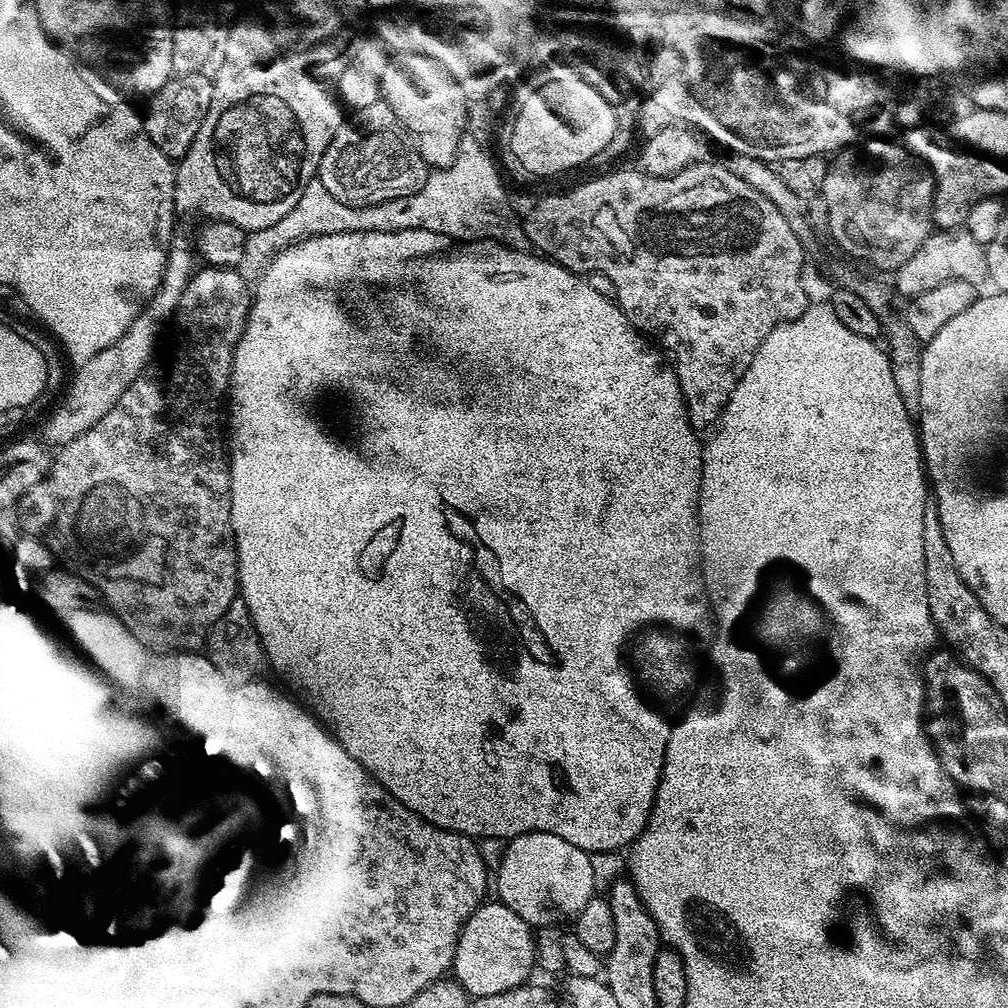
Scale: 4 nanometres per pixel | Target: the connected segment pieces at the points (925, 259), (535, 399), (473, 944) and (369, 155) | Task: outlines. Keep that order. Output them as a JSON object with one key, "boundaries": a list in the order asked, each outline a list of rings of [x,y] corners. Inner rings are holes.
{"boundaries":[[[[967,227],[946,228],[933,231],[932,235],[902,262],[902,266],[895,269],[896,284],[894,288],[907,298],[914,298],[942,282],[951,280],[970,280],[980,282],[988,276],[988,254],[985,245],[979,244],[974,234],[968,232]]],[[[365,228],[365,229],[363,229],[363,230],[349,230],[349,231],[347,231],[347,232],[342,232],[342,233],[326,233],[326,234],[322,234],[322,235],[321,235],[321,236],[312,236],[312,237],[306,237],[306,238],[305,238],[305,239],[304,239],[304,240],[295,240],[295,242],[293,242],[293,243],[292,243],[292,244],[288,244],[288,245],[287,245],[287,246],[286,246],[286,247],[284,247],[284,248],[282,248],[282,249],[279,249],[279,251],[277,251],[277,252],[276,252],[276,253],[275,253],[275,255],[273,255],[273,256],[272,256],[272,257],[271,257],[271,259],[269,259],[269,260],[272,260],[272,259],[273,259],[273,260],[272,260],[272,261],[270,261],[270,262],[269,262],[269,264],[268,264],[268,265],[266,265],[266,266],[265,266],[265,268],[264,268],[264,273],[262,273],[262,274],[261,274],[261,276],[260,276],[260,281],[258,281],[258,282],[257,282],[257,284],[254,284],[254,295],[253,295],[253,297],[252,297],[252,309],[251,309],[251,310],[250,310],[250,314],[249,314],[249,315],[248,315],[248,321],[247,321],[247,322],[246,322],[246,326],[245,326],[245,327],[244,327],[244,333],[243,333],[243,334],[242,334],[242,338],[241,338],[241,339],[240,339],[240,340],[237,340],[237,341],[235,341],[235,344],[234,344],[234,347],[233,347],[233,350],[232,350],[232,383],[231,383],[231,385],[230,385],[230,455],[229,455],[229,458],[228,458],[228,469],[229,469],[229,470],[230,470],[230,512],[231,512],[231,514],[232,514],[232,532],[233,532],[233,534],[235,534],[235,535],[236,535],[236,569],[237,569],[237,576],[238,576],[238,577],[239,577],[239,579],[240,579],[240,587],[239,587],[239,589],[238,589],[238,592],[239,592],[239,595],[240,595],[240,596],[241,596],[241,597],[242,597],[242,599],[243,599],[243,600],[244,600],[244,601],[245,601],[245,602],[246,602],[246,604],[247,604],[247,606],[248,606],[248,608],[249,608],[249,609],[250,609],[250,610],[251,610],[251,614],[252,614],[252,620],[253,620],[253,621],[254,621],[254,622],[255,622],[255,626],[256,626],[256,629],[257,629],[257,630],[258,630],[258,632],[259,632],[259,634],[260,634],[260,641],[262,641],[262,642],[263,642],[263,644],[264,644],[264,652],[265,652],[265,655],[266,655],[266,660],[267,660],[267,663],[268,663],[268,664],[269,664],[269,665],[271,665],[271,667],[272,667],[272,664],[273,664],[273,666],[274,666],[274,667],[276,667],[276,668],[277,668],[277,670],[278,670],[278,671],[280,671],[280,672],[285,672],[285,674],[286,674],[286,675],[288,675],[288,676],[289,676],[289,678],[290,678],[290,679],[292,679],[292,680],[297,680],[297,682],[298,682],[298,683],[300,683],[300,684],[301,684],[301,686],[302,686],[302,687],[304,687],[304,688],[305,688],[305,690],[306,690],[306,691],[308,691],[308,692],[309,692],[309,694],[310,694],[310,695],[312,695],[312,696],[317,696],[317,698],[318,698],[318,699],[320,699],[320,700],[321,700],[321,702],[322,702],[322,703],[324,703],[324,716],[325,716],[325,717],[324,717],[324,716],[323,716],[323,719],[324,719],[324,720],[325,720],[325,721],[327,721],[327,723],[328,723],[328,724],[329,724],[329,725],[330,725],[330,728],[331,728],[331,731],[332,731],[332,732],[333,732],[333,733],[334,733],[334,735],[335,735],[335,737],[336,737],[336,739],[337,739],[337,740],[339,740],[339,741],[340,741],[340,745],[341,745],[341,746],[342,746],[342,747],[344,747],[344,749],[345,749],[345,750],[346,750],[346,751],[348,751],[348,752],[349,752],[349,753],[350,753],[350,754],[351,754],[351,755],[352,755],[352,756],[353,756],[353,758],[355,758],[355,760],[356,760],[356,761],[358,761],[358,762],[359,762],[359,763],[360,763],[360,764],[361,764],[361,766],[362,766],[362,767],[363,767],[363,768],[365,768],[365,770],[367,770],[367,772],[371,772],[371,774],[372,774],[372,777],[374,777],[374,778],[375,778],[375,779],[376,779],[376,780],[377,780],[377,781],[378,781],[378,783],[379,783],[379,784],[380,784],[380,785],[382,785],[382,786],[383,786],[383,787],[384,787],[384,788],[385,788],[385,789],[386,789],[386,790],[387,790],[387,792],[389,792],[389,794],[391,794],[391,795],[392,795],[392,796],[393,796],[393,797],[394,797],[394,798],[398,798],[398,802],[402,802],[402,803],[403,803],[403,804],[405,804],[405,805],[406,805],[406,807],[408,807],[408,809],[410,809],[410,811],[411,811],[411,812],[413,812],[413,813],[414,813],[414,814],[418,814],[418,815],[419,815],[419,816],[421,816],[421,818],[423,818],[423,820],[425,820],[425,821],[426,821],[426,822],[430,822],[430,823],[431,823],[431,824],[437,824],[437,826],[438,826],[438,827],[440,827],[440,828],[445,828],[445,829],[446,829],[446,830],[450,830],[450,831],[451,831],[451,832],[458,832],[458,833],[460,833],[460,835],[461,835],[461,836],[467,836],[467,837],[469,837],[469,838],[483,838],[483,837],[485,837],[485,836],[498,836],[498,837],[501,837],[501,838],[511,838],[511,837],[514,837],[514,836],[521,836],[521,835],[522,835],[522,834],[526,834],[526,833],[527,833],[527,832],[549,832],[549,833],[550,833],[550,834],[554,834],[554,835],[555,835],[555,836],[557,836],[557,837],[558,837],[558,838],[562,838],[562,839],[563,839],[563,840],[565,840],[565,841],[566,841],[566,842],[570,842],[570,843],[571,843],[571,844],[573,844],[573,845],[574,845],[574,846],[578,846],[578,847],[579,847],[579,848],[580,848],[580,849],[582,849],[582,851],[583,851],[583,852],[586,852],[586,853],[589,853],[589,854],[591,854],[591,853],[594,853],[594,852],[614,852],[614,853],[619,853],[619,852],[620,852],[620,851],[621,851],[621,849],[620,849],[620,848],[624,848],[624,849],[627,849],[627,848],[628,848],[628,847],[629,847],[629,845],[631,845],[631,843],[632,843],[632,841],[633,841],[633,840],[636,840],[636,839],[638,839],[638,838],[639,838],[639,837],[640,837],[640,835],[641,835],[641,834],[642,834],[642,830],[643,830],[643,829],[644,829],[644,828],[645,828],[645,827],[646,827],[646,825],[648,825],[648,819],[649,819],[649,818],[650,818],[650,814],[651,814],[651,813],[652,813],[652,807],[653,807],[653,806],[654,806],[654,798],[655,798],[655,797],[656,797],[656,787],[657,787],[657,786],[658,786],[658,785],[659,785],[659,784],[660,784],[660,775],[661,775],[661,774],[662,774],[662,770],[663,770],[663,769],[664,769],[664,755],[665,755],[665,754],[666,754],[666,746],[667,746],[667,745],[668,745],[668,743],[669,743],[669,742],[670,742],[670,734],[671,734],[671,733],[672,733],[672,726],[673,726],[673,721],[672,721],[672,720],[671,720],[671,719],[669,719],[669,720],[668,720],[668,716],[667,716],[667,714],[666,714],[666,713],[664,713],[664,707],[666,707],[666,706],[667,706],[667,704],[668,704],[668,703],[670,703],[670,702],[671,702],[671,700],[676,700],[676,699],[678,699],[678,698],[679,698],[679,696],[680,696],[680,695],[682,695],[682,694],[683,694],[683,692],[684,692],[684,691],[686,691],[686,690],[687,690],[687,688],[688,688],[688,687],[690,687],[690,686],[691,686],[691,684],[692,684],[692,683],[694,683],[694,682],[695,682],[695,680],[696,680],[696,659],[698,659],[698,658],[699,658],[699,656],[700,656],[700,647],[702,647],[702,646],[703,646],[703,644],[704,644],[704,639],[706,639],[706,640],[705,640],[705,644],[706,644],[706,641],[707,641],[707,640],[708,640],[708,639],[709,639],[709,636],[710,636],[710,609],[709,609],[709,606],[708,606],[708,593],[707,593],[707,592],[705,592],[705,590],[704,590],[704,578],[703,578],[703,575],[702,575],[702,561],[701,561],[701,558],[700,558],[700,533],[699,533],[699,531],[698,531],[698,509],[699,509],[699,506],[700,506],[700,471],[701,471],[701,470],[702,470],[702,462],[703,462],[703,461],[704,461],[704,453],[703,453],[703,451],[702,451],[702,440],[699,440],[699,438],[698,438],[698,437],[696,437],[696,432],[697,432],[697,429],[696,429],[696,428],[695,428],[695,427],[694,427],[694,425],[693,425],[693,423],[692,423],[692,419],[691,419],[691,418],[689,418],[689,417],[688,417],[688,407],[687,407],[687,406],[686,406],[686,402],[685,402],[685,401],[684,401],[684,395],[683,395],[683,394],[682,394],[682,390],[681,390],[681,389],[680,389],[680,383],[679,383],[679,382],[678,382],[678,378],[677,378],[677,377],[676,377],[676,371],[674,371],[674,369],[672,369],[672,365],[671,365],[671,363],[669,363],[669,361],[668,361],[668,360],[667,360],[667,359],[665,359],[665,357],[664,357],[664,356],[663,356],[663,355],[661,355],[661,353],[660,353],[660,352],[659,352],[659,351],[657,351],[657,349],[656,349],[656,348],[655,348],[655,347],[653,347],[653,345],[652,345],[652,344],[651,344],[651,343],[649,343],[649,344],[650,344],[650,345],[648,345],[648,344],[647,344],[647,342],[646,342],[646,341],[644,341],[644,340],[647,340],[647,339],[646,339],[646,336],[645,336],[645,333],[643,333],[643,332],[641,332],[641,331],[640,331],[640,329],[638,329],[638,328],[636,328],[636,327],[634,327],[634,326],[633,326],[633,325],[632,325],[632,323],[630,323],[630,322],[629,322],[629,321],[628,321],[628,315],[626,315],[626,313],[624,313],[624,312],[623,312],[623,310],[622,310],[622,309],[621,309],[621,308],[620,308],[620,305],[619,305],[619,304],[617,304],[617,303],[616,303],[616,301],[615,301],[615,299],[613,299],[613,297],[612,297],[612,296],[611,296],[611,295],[608,295],[608,294],[605,294],[605,293],[602,293],[602,292],[599,292],[599,291],[598,291],[598,290],[594,290],[594,286],[590,286],[590,285],[589,285],[589,284],[588,284],[588,281],[587,281],[587,279],[585,279],[585,277],[584,277],[584,276],[583,276],[583,275],[580,275],[580,274],[577,274],[577,273],[574,273],[574,272],[570,272],[570,271],[568,271],[568,269],[566,269],[566,268],[563,268],[563,267],[562,267],[562,266],[561,266],[561,264],[558,264],[558,263],[556,263],[556,261],[555,261],[555,260],[550,260],[550,259],[547,259],[547,258],[545,258],[545,257],[544,257],[544,256],[543,256],[543,255],[540,255],[540,254],[533,254],[533,253],[532,253],[532,252],[531,252],[531,251],[528,251],[528,252],[529,252],[529,253],[528,253],[528,252],[519,252],[519,250],[518,250],[518,249],[516,249],[516,248],[507,248],[507,246],[506,246],[506,245],[504,245],[504,244],[495,244],[495,242],[494,242],[494,241],[495,241],[495,239],[492,239],[492,238],[477,238],[477,239],[475,239],[475,240],[473,240],[473,241],[471,241],[471,242],[453,242],[453,241],[452,241],[452,240],[451,240],[451,239],[449,239],[449,237],[446,237],[446,236],[444,236],[444,235],[443,235],[443,234],[442,234],[442,233],[440,233],[440,232],[431,232],[431,231],[430,231],[430,230],[426,230],[426,229],[425,229],[425,228],[411,228],[411,229],[410,229],[410,230],[394,230],[394,231],[393,231],[393,232],[383,232],[383,231],[382,231],[382,230],[378,230],[378,229],[377,229],[377,228]]],[[[485,902],[464,924],[451,971],[471,997],[502,994],[529,983],[532,967],[538,964],[538,940],[533,925],[499,902]]],[[[383,102],[374,106],[366,106],[355,113],[356,116],[349,119],[334,134],[326,154],[322,154],[318,179],[322,186],[333,195],[334,200],[342,204],[351,204],[353,208],[369,208],[375,204],[391,204],[401,198],[410,197],[420,189],[422,183],[422,161],[420,153],[402,122],[390,110],[390,106]],[[408,172],[408,185],[396,184],[396,176],[404,176]]]]}

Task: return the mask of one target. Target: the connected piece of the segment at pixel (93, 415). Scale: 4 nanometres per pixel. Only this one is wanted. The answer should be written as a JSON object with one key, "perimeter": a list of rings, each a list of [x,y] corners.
{"perimeter":[[[173,247],[171,249],[170,267],[167,269],[164,283],[160,285],[160,291],[145,304],[143,311],[136,316],[134,322],[126,330],[126,334],[122,334],[122,338],[118,338],[118,342],[106,346],[106,350],[94,354],[94,358],[90,358],[75,369],[76,377],[73,378],[72,385],[68,384],[66,388],[68,393],[61,398],[60,405],[56,404],[47,413],[49,416],[48,421],[44,424],[45,437],[43,436],[43,439],[49,445],[69,444],[71,440],[78,438],[78,434],[90,430],[99,420],[106,418],[106,414],[110,414],[110,410],[114,410],[118,398],[149,367],[153,361],[154,353],[157,351],[156,335],[160,332],[160,323],[170,319],[172,312],[174,316],[174,313],[179,309],[182,294],[192,277],[194,252],[191,247],[189,248]]]}

